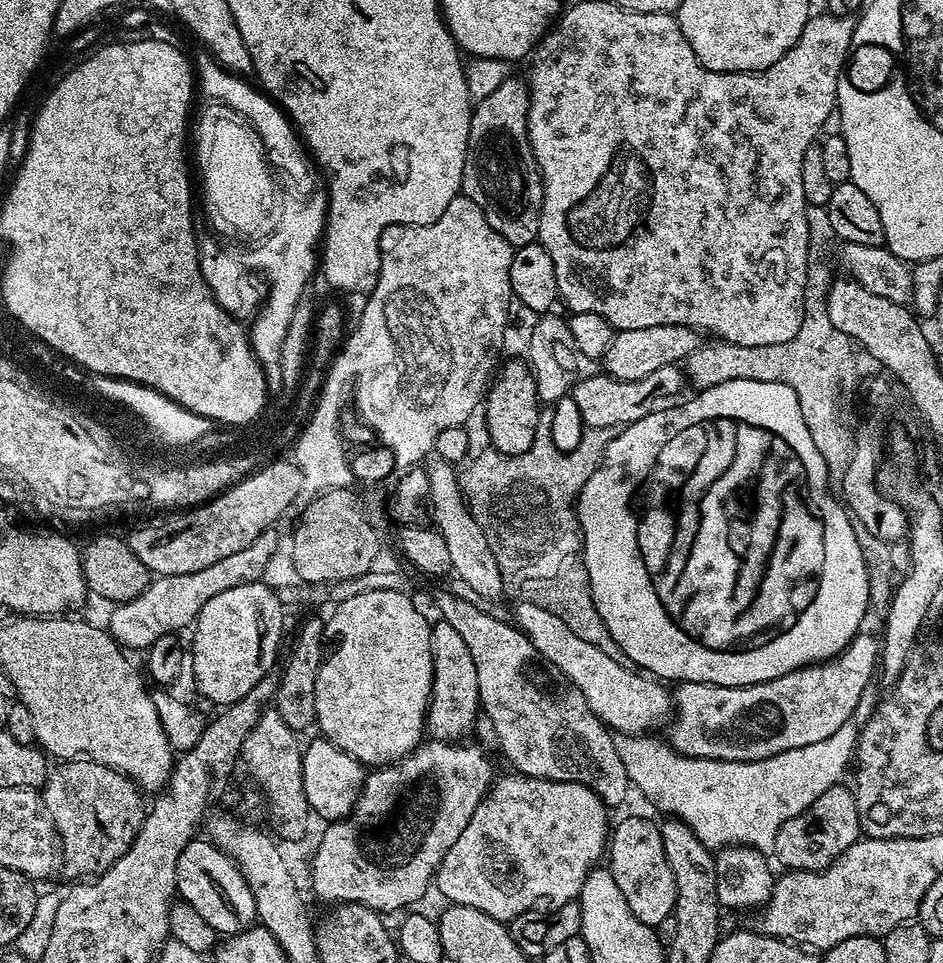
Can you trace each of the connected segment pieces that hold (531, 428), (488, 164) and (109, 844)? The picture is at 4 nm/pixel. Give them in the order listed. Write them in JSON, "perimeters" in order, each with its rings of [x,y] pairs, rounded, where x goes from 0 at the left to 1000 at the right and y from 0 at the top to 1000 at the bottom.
{"perimeters":[[[[541,374],[529,381],[513,413],[515,440],[521,464],[538,474],[557,470],[568,457],[568,443],[575,431],[573,412],[569,409],[568,391],[555,374]]],[[[547,77],[540,78],[537,85],[532,85],[532,89],[517,99],[515,102],[504,105],[501,113],[501,121],[498,123],[498,139],[496,140],[496,155],[494,156],[494,168],[490,177],[490,189],[488,194],[491,202],[498,206],[498,210],[503,210],[503,214],[507,214],[507,218],[511,218],[511,222],[515,222],[515,231],[520,231],[520,235],[524,239],[528,239],[528,243],[532,243],[532,247],[537,247],[537,251],[543,254],[544,259],[552,258],[559,253],[569,252],[573,244],[573,232],[575,231],[575,210],[577,209],[577,184],[573,182],[573,174],[568,170],[566,164],[566,156],[562,152],[562,143],[560,142],[560,115],[562,114],[562,98],[560,97],[559,86],[555,82],[551,83]]],[[[70,789],[60,792],[45,815],[45,830],[47,840],[51,842],[51,848],[59,859],[62,881],[66,886],[66,906],[68,901],[70,909],[81,910],[76,912],[101,912],[121,899],[121,895],[125,895],[125,891],[129,891],[129,887],[138,883],[151,858],[155,846],[155,831],[153,835],[152,829],[154,830],[144,813],[123,798],[99,789]]]]}

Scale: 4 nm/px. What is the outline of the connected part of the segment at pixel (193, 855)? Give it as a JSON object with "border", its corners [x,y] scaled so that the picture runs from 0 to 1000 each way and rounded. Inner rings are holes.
{"border":[[[206,870],[189,887],[189,903],[187,904],[187,925],[190,934],[196,939],[206,941],[210,949],[231,970],[239,973],[250,968],[260,968],[273,958],[269,928],[265,928],[265,920],[255,907],[255,901],[235,882],[229,880],[224,871]]]}

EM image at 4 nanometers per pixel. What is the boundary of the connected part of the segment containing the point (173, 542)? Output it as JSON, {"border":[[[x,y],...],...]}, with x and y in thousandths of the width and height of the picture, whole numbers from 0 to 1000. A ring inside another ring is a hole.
{"border":[[[293,478],[290,482],[284,480],[220,521],[198,530],[179,531],[175,540],[161,540],[140,553],[135,553],[134,560],[146,584],[151,584],[158,595],[165,598],[206,596],[206,592],[218,592],[218,588],[227,588],[227,584],[244,579],[244,575],[252,575],[252,571],[261,571],[266,565],[273,564],[279,558],[276,556],[313,521],[317,511],[320,511],[320,495],[313,481],[305,479],[304,482],[301,478]]]}

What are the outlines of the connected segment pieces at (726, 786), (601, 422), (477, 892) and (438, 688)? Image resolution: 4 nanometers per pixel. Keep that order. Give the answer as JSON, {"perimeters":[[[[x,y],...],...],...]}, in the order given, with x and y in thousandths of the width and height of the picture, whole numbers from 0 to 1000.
{"perimeters":[[[[924,709],[918,712],[918,717],[914,717],[914,725],[910,725],[910,733],[906,733],[906,741],[897,750],[893,750],[893,754],[889,754],[889,758],[884,758],[884,762],[880,762],[880,766],[872,766],[872,771],[863,771],[860,775],[846,775],[842,779],[834,779],[829,783],[821,783],[811,789],[750,789],[749,787],[740,787],[739,785],[724,785],[721,781],[717,781],[710,773],[706,771],[699,773],[698,769],[689,768],[691,766],[683,762],[677,764],[654,763],[652,771],[653,778],[655,779],[655,787],[660,787],[660,795],[664,795],[667,815],[673,821],[676,818],[698,842],[708,843],[704,845],[722,852],[724,856],[732,858],[732,862],[736,862],[736,866],[740,866],[740,870],[750,881],[762,883],[765,881],[775,881],[778,876],[790,876],[792,881],[803,881],[805,885],[814,887],[819,885],[821,870],[825,870],[825,862],[829,858],[829,854],[834,854],[838,849],[850,845],[865,830],[872,825],[876,825],[876,820],[880,820],[885,814],[892,813],[896,809],[894,807],[895,801],[898,800],[899,792],[901,794],[905,792],[908,784],[908,771],[912,767],[912,757],[929,739],[929,732],[931,730],[929,713],[928,709]]],[[[716,378],[702,380],[702,384],[694,384],[694,388],[676,395],[653,395],[643,388],[645,401],[641,399],[626,403],[626,397],[632,397],[632,389],[611,397],[604,407],[604,414],[613,422],[616,437],[625,444],[651,442],[655,447],[677,438],[677,434],[685,434],[685,430],[695,428],[705,417],[717,413],[712,411],[719,410],[724,405],[725,399],[727,403],[726,387]]],[[[550,804],[542,805],[534,806],[531,810],[529,807],[522,817],[517,819],[513,831],[507,837],[507,841],[503,841],[498,854],[494,854],[494,862],[490,862],[490,866],[486,866],[486,874],[481,874],[481,879],[477,879],[477,883],[473,883],[473,887],[469,891],[467,900],[462,902],[460,911],[460,919],[473,930],[476,940],[503,941],[503,945],[511,945],[511,949],[520,949],[520,953],[536,957],[543,956],[546,951],[551,951],[555,947],[565,946],[569,941],[576,940],[573,939],[576,935],[581,938],[578,940],[585,943],[608,938],[614,931],[617,924],[617,916],[621,916],[621,912],[627,908],[628,902],[637,896],[638,890],[642,888],[647,875],[646,840],[634,829],[634,825],[630,820],[626,820],[621,816],[610,814],[609,812],[576,810],[575,808],[552,806]]],[[[463,643],[458,653],[458,723],[454,727],[452,760],[457,767],[488,771],[502,759],[507,742],[511,739],[507,717],[507,696],[503,696],[494,666],[477,646]]]]}

